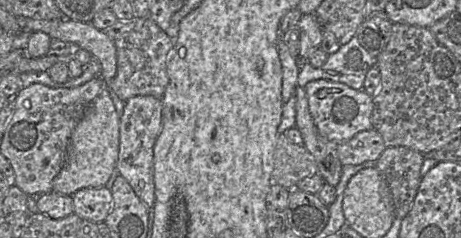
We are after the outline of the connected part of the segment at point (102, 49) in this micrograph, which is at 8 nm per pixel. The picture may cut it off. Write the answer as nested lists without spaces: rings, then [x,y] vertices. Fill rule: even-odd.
[[[17,16],[23,31],[43,31],[53,39],[74,43],[96,56],[101,62],[100,76],[110,81],[117,72],[117,51],[114,40],[90,22],[66,19],[37,19]]]

